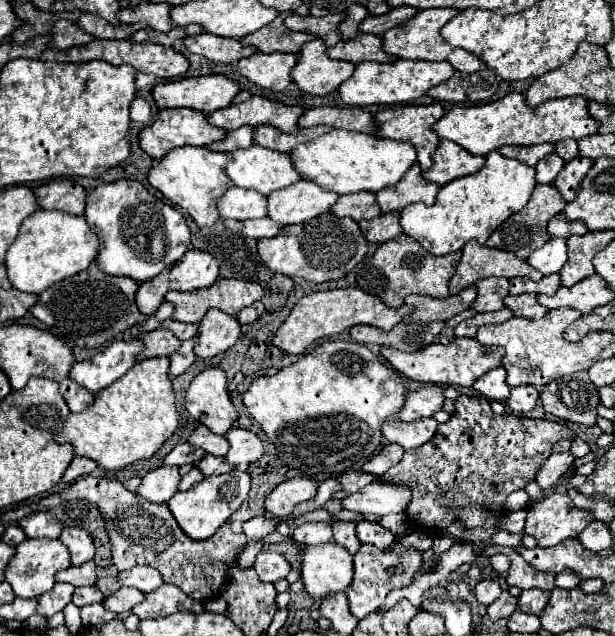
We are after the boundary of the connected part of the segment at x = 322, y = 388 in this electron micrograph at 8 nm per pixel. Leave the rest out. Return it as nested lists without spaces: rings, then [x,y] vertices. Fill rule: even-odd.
[[[328,340],[316,346],[310,354],[298,362],[282,368],[276,376],[256,378],[250,388],[242,394],[244,406],[254,422],[260,424],[262,432],[274,442],[276,452],[284,464],[300,470],[314,478],[318,474],[340,474],[344,470],[362,470],[362,464],[380,454],[382,434],[380,426],[386,418],[396,416],[406,398],[402,378],[382,364],[364,344]]]

